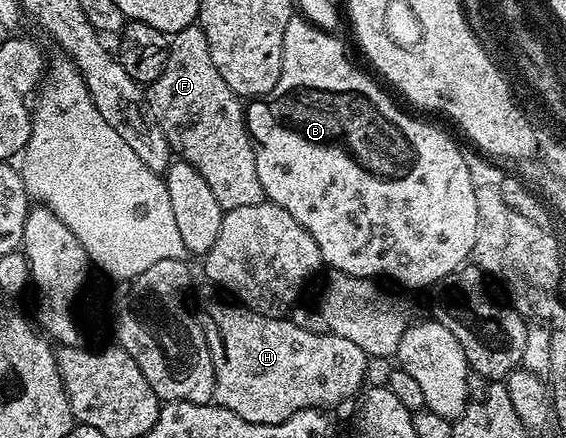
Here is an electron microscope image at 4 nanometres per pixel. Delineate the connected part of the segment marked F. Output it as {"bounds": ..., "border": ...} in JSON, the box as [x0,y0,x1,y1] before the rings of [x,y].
{"bounds":[145,23,264,210],"border":[[[198,23],[170,37],[165,70],[146,89],[145,104],[150,119],[158,124],[172,149],[205,178],[213,198],[224,210],[264,203],[261,178],[257,178],[255,145],[247,133],[244,101],[225,86],[225,78],[213,66],[209,38],[205,38]]]}

